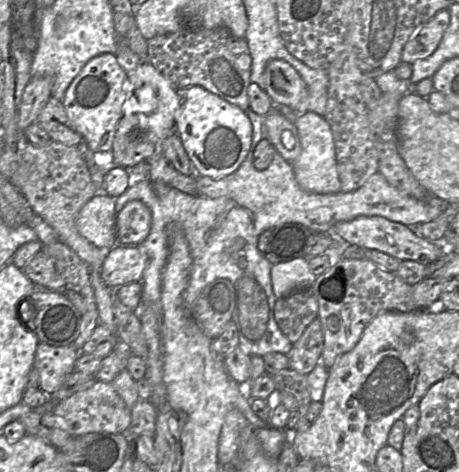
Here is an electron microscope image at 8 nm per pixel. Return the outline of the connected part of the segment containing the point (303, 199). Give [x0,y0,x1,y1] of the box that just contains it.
[115,108,441,357]

